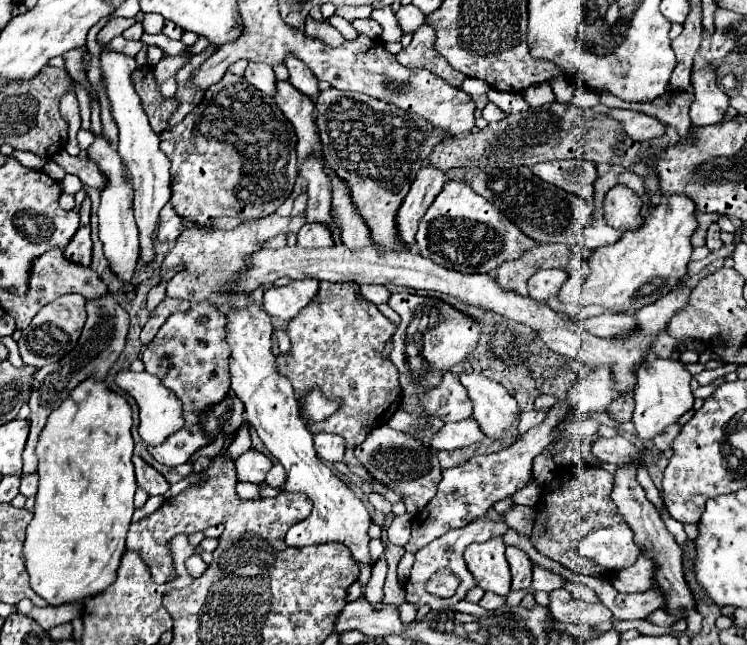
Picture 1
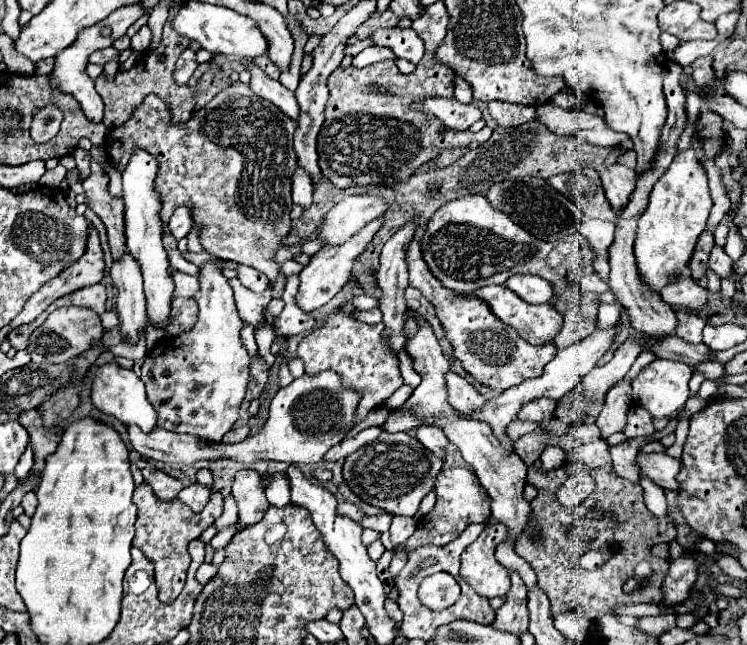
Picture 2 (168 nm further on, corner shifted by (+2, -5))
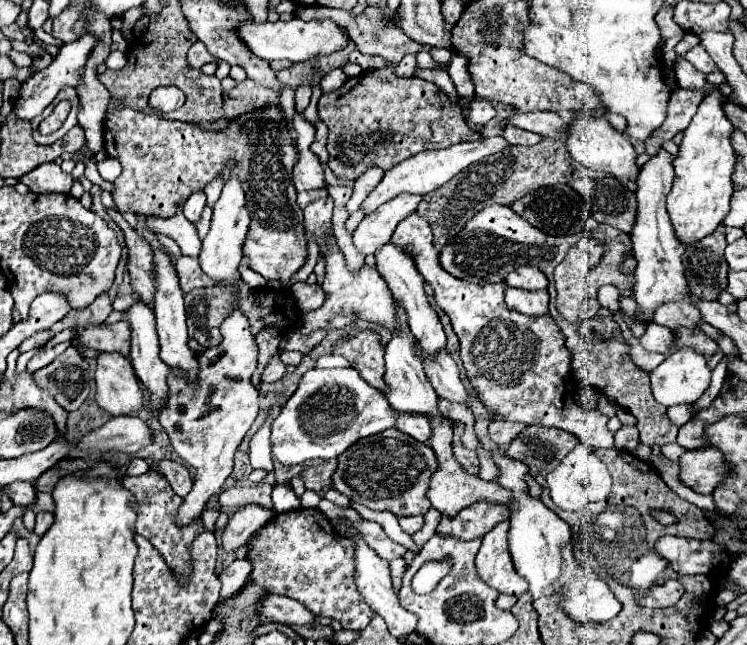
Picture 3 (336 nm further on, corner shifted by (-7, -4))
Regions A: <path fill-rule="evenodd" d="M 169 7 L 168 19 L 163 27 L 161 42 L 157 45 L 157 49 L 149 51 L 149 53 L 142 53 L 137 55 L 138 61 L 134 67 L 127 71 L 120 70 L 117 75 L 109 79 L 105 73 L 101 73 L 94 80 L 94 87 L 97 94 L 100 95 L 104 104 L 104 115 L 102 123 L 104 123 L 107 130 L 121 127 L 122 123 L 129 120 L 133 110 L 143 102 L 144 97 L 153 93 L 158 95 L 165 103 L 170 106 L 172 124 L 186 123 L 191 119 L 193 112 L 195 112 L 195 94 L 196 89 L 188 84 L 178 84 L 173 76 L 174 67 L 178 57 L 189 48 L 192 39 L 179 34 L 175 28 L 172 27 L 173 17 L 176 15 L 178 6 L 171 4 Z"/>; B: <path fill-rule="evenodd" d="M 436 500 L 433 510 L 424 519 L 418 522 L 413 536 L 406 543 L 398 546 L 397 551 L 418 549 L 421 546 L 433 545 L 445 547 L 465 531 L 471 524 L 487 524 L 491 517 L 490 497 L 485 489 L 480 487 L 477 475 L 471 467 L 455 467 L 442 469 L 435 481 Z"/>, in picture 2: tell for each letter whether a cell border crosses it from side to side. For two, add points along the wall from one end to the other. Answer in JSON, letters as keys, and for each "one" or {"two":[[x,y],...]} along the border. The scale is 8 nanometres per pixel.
{"A":"one","B":"one"}

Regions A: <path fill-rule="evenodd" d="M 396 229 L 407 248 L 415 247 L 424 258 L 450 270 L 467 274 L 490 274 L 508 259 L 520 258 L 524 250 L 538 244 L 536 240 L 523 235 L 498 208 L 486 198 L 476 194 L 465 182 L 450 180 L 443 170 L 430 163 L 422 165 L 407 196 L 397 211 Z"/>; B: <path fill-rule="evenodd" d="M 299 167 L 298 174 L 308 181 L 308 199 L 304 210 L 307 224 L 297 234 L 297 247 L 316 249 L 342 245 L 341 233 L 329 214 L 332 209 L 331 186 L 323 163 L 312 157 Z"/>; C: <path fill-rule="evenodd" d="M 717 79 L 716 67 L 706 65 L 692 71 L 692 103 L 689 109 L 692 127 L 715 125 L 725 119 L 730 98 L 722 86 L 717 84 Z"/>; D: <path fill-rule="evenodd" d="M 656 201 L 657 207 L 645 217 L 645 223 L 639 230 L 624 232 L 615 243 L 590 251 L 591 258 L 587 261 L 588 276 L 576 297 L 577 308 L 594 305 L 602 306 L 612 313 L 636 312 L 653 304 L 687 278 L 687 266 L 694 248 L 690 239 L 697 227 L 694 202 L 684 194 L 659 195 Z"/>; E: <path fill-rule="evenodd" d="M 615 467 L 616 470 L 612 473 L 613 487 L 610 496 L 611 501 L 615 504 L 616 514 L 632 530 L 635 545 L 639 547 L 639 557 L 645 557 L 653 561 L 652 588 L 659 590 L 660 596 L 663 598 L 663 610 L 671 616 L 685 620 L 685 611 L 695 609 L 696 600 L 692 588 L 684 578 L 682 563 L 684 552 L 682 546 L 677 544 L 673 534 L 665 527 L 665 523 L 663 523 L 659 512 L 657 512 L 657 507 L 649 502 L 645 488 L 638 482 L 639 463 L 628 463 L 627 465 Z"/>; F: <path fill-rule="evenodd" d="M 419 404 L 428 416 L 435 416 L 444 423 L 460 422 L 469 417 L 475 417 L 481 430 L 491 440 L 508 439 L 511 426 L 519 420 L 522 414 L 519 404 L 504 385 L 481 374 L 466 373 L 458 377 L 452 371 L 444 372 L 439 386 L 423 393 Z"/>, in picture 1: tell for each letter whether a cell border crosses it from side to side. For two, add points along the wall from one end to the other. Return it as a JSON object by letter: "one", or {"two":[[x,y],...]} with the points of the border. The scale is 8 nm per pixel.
{"A":{"two":[[448,179],[418,220],[415,229],[415,246]]},"B":{"two":[[307,223],[322,223],[329,230],[331,241],[334,244]]},"C":"one","D":"one","E":"one","F":{"two":[[460,377],[459,381],[470,399],[473,416]]}}

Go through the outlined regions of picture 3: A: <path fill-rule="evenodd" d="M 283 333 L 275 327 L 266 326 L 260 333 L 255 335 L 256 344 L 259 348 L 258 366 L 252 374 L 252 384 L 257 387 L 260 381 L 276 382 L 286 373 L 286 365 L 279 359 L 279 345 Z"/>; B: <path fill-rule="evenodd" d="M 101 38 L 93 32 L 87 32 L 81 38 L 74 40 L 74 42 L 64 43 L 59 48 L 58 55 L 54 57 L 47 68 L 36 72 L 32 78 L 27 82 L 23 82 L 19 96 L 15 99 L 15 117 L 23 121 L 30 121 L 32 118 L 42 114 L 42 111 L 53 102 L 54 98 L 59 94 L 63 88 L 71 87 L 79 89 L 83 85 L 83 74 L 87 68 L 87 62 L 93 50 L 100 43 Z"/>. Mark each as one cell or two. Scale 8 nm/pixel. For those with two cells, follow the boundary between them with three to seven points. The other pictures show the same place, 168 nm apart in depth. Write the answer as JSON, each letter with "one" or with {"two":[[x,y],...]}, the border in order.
{"A":{"two":[[278,353],[266,363],[266,367],[260,376],[261,380]]},"B":"one"}

